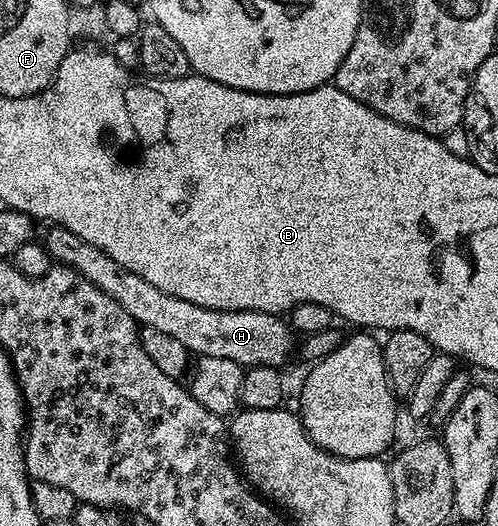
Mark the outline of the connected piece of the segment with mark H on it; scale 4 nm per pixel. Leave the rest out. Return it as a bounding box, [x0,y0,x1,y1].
[42,225,294,368]

